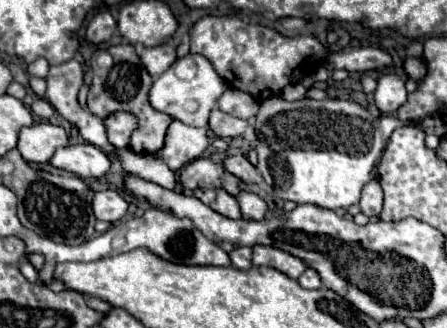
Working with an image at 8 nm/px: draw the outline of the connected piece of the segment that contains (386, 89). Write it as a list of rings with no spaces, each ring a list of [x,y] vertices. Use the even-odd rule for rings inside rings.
[[[384,74],[378,80],[374,100],[382,114],[394,114],[408,100],[408,92],[404,88],[402,78],[398,78],[396,74]]]

